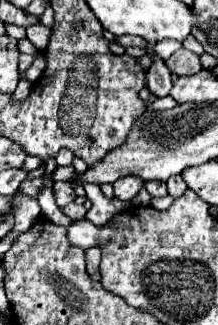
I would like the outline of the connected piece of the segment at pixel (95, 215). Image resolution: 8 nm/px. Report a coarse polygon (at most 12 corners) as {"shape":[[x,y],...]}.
{"shape":[[95,183],[83,185],[93,207],[85,215],[93,225],[109,223],[131,203],[107,199]]}

